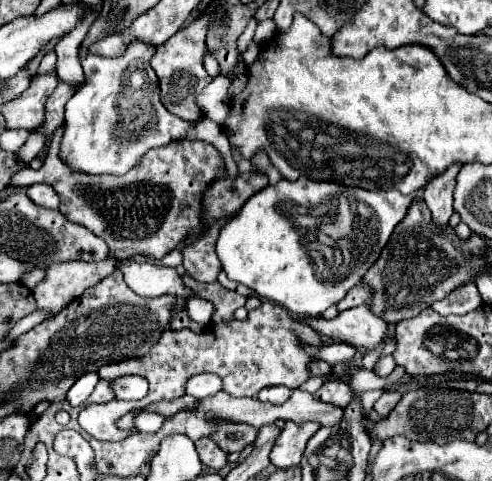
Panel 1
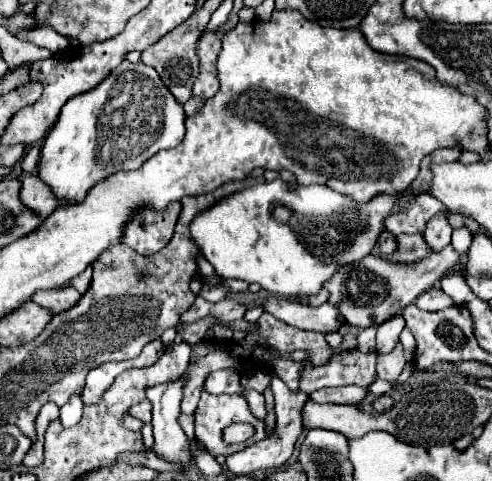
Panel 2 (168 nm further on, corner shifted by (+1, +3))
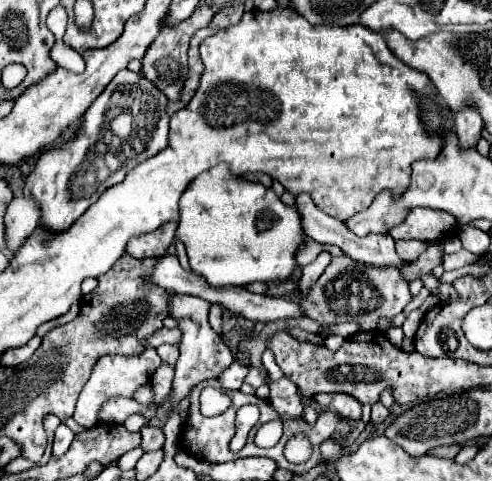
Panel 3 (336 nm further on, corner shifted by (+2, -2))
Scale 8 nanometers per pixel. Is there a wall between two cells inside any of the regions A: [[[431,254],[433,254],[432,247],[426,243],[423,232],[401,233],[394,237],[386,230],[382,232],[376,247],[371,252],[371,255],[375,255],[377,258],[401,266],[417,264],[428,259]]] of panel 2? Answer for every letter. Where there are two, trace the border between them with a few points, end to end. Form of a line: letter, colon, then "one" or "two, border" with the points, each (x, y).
A: two, border (395, 237), (395, 247), (391, 253), (382, 254), (379, 252), (375, 255)

